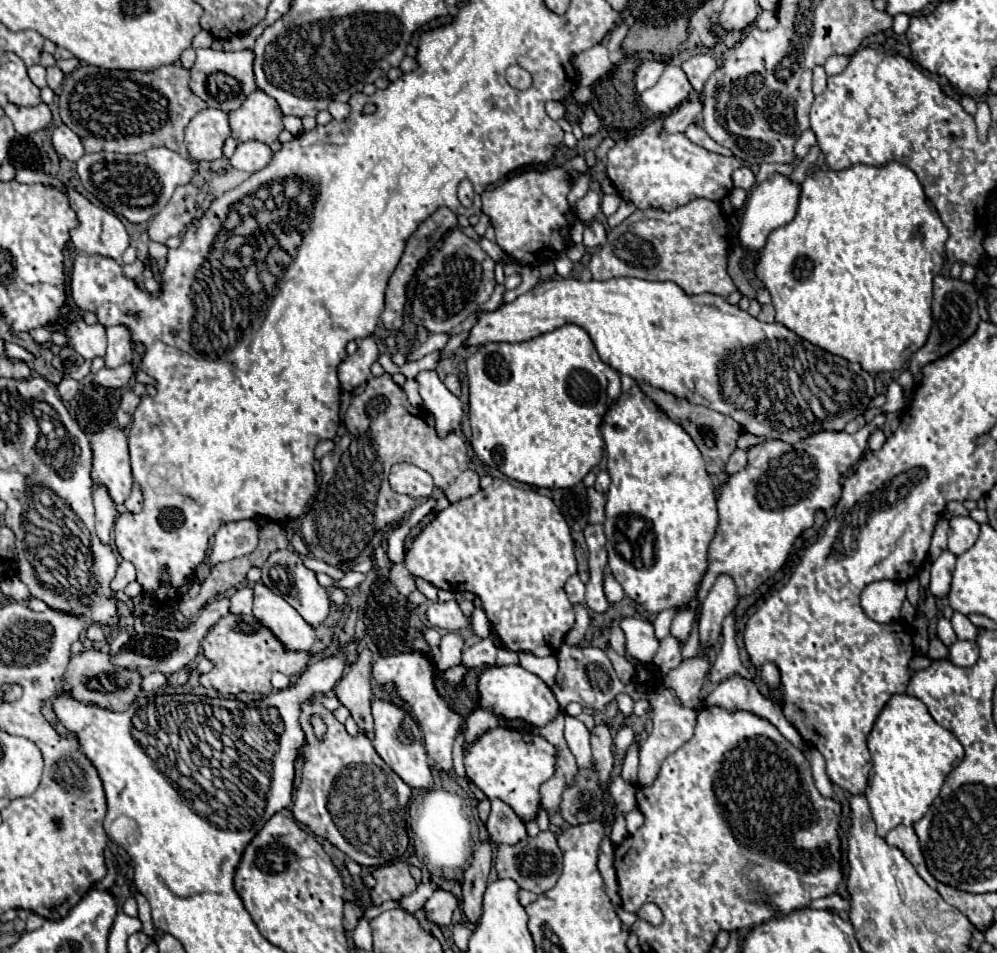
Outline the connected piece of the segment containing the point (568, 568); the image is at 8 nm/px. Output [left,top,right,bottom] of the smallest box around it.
[406,478,576,658]

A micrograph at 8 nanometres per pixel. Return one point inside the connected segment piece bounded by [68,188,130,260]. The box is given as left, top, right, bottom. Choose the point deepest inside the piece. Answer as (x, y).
(98, 232)

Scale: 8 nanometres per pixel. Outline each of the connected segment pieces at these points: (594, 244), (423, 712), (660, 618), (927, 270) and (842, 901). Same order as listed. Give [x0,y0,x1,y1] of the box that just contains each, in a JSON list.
[[584,220,606,248],[372,652,462,772],[654,610,676,640],[756,162,948,374],[810,894,848,910]]

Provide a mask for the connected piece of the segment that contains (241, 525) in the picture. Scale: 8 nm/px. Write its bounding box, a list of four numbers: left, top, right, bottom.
[210,520,260,564]

